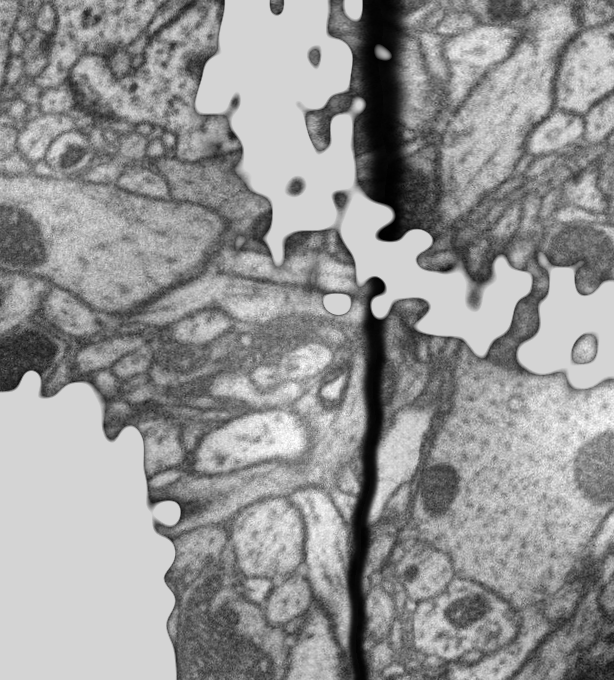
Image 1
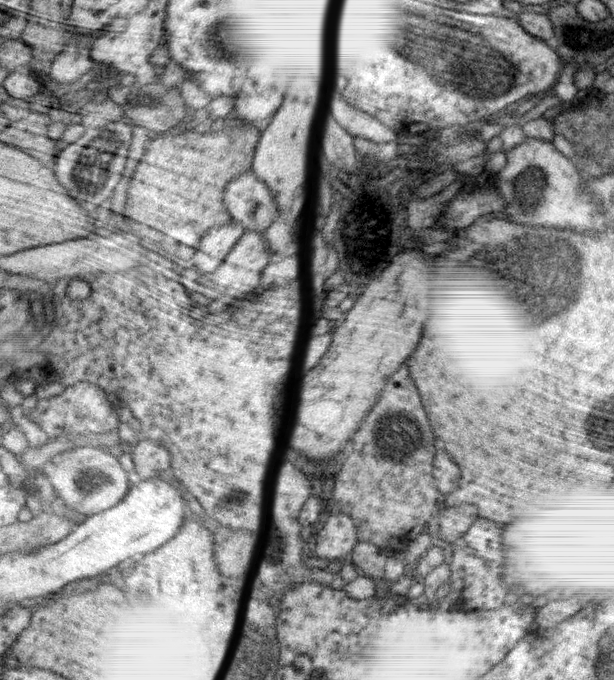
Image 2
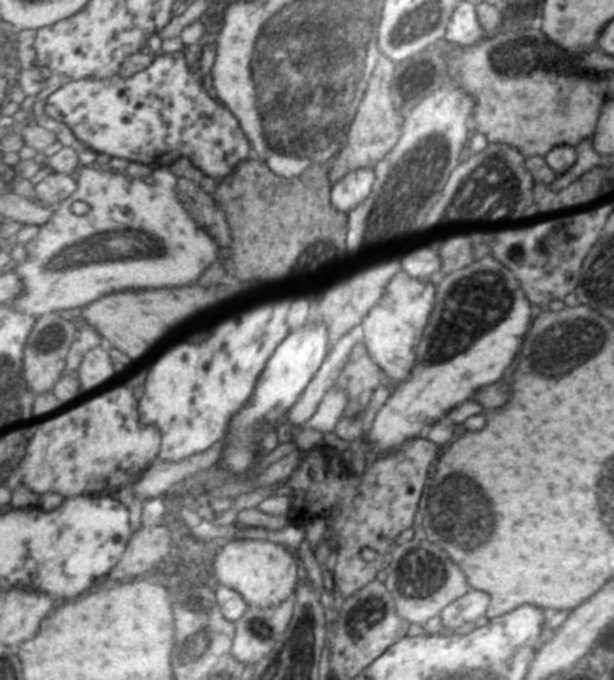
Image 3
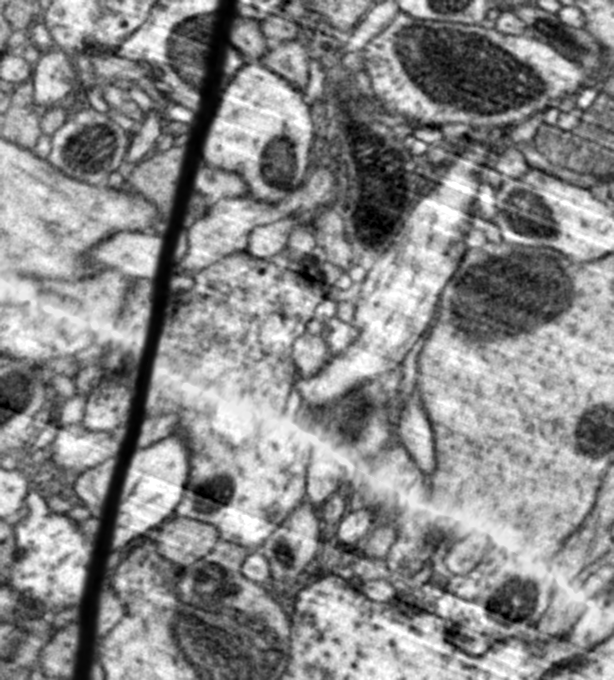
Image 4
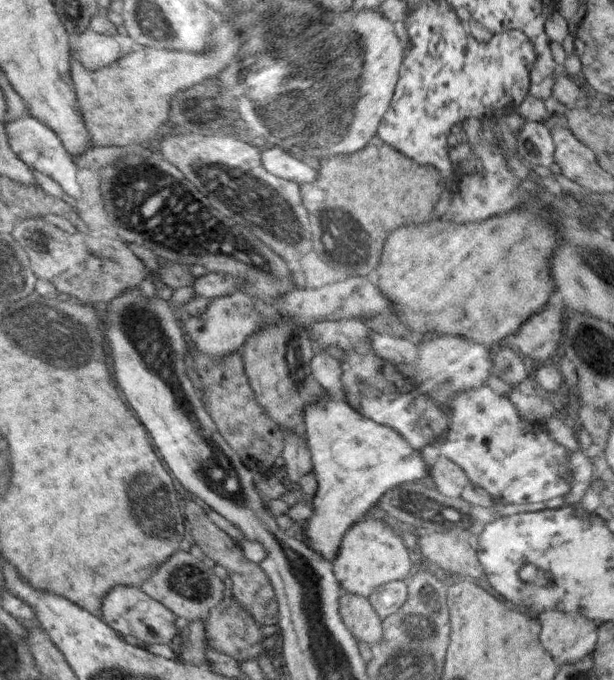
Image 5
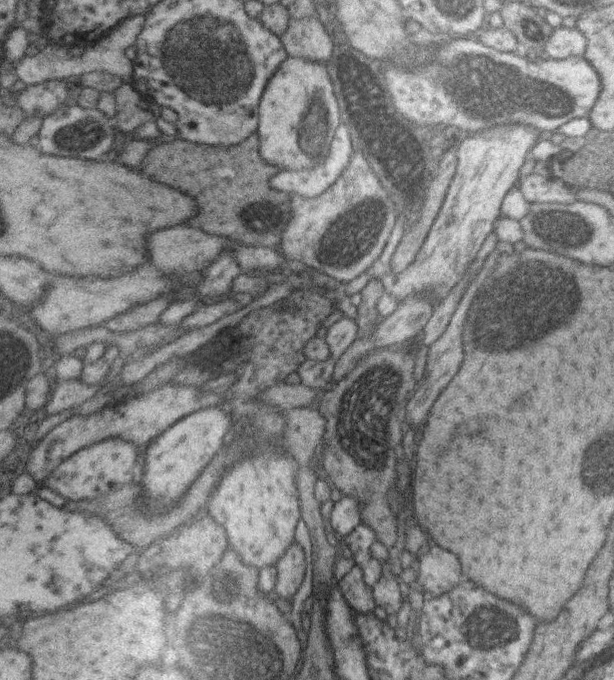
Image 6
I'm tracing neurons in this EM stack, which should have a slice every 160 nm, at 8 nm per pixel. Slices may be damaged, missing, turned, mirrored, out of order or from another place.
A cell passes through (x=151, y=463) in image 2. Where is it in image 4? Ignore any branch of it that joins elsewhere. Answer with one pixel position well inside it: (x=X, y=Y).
(x=154, y=430)

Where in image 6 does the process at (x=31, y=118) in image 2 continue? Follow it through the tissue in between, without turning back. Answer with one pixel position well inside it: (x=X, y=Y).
(x=5, y=119)

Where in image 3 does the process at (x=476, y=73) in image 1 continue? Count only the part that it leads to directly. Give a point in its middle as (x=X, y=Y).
(x=465, y=29)

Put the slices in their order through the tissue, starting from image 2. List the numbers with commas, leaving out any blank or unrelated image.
2, 4, 6, 1, 5, 3

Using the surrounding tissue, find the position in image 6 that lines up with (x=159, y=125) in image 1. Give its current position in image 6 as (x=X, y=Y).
(x=153, y=117)

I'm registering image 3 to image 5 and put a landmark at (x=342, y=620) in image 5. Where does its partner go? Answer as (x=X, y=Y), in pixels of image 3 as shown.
(x=282, y=618)

